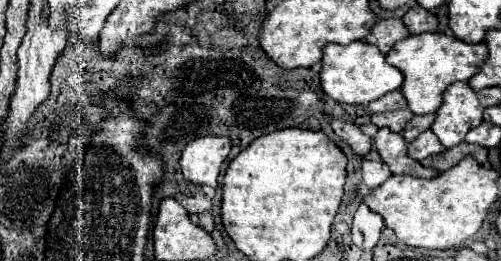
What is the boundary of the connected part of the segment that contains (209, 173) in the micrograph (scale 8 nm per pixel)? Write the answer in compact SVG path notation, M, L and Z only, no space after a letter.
M224 136L194 138L182 150L180 158L182 174L192 184L208 184L216 188L220 166L228 154L230 154L230 142Z

